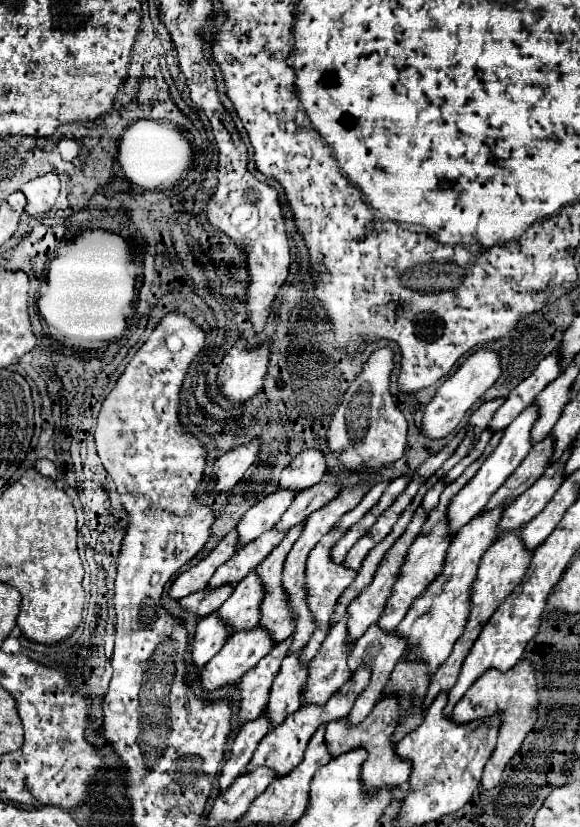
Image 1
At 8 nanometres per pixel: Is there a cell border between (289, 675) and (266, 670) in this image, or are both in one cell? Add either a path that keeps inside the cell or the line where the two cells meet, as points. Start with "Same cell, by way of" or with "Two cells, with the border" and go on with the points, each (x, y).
Two cells, with the border (262, 716), (263, 709), (265, 709), (267, 701), (270, 699), (271, 685), (279, 674), (283, 659), (288, 654)

